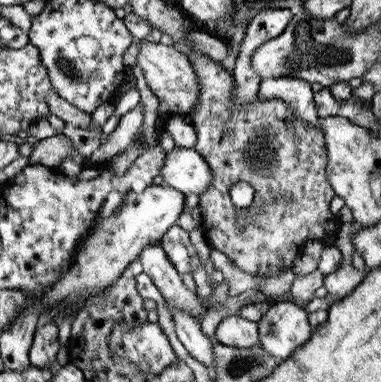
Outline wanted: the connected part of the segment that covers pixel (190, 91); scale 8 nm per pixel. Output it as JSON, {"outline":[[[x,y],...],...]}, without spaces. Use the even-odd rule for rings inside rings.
{"outline":[[[143,40],[140,43],[137,63],[142,69],[146,83],[150,86],[152,93],[158,97],[164,110],[184,117],[194,113],[200,85],[198,85],[194,67],[180,48],[176,49],[173,44],[164,45],[160,42]]]}

